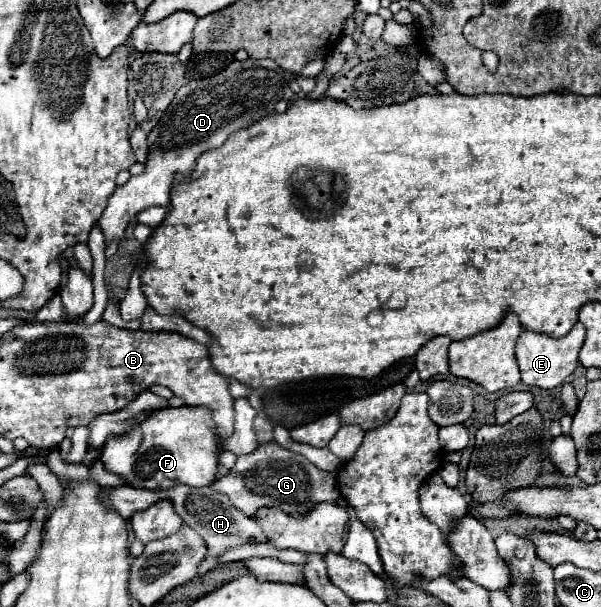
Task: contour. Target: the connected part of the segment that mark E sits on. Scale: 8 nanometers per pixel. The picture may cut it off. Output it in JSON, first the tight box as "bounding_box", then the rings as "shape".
{"bounding_box":[515,325,585,389],"shape":[[[575,325],[565,337],[559,337],[559,339],[543,333],[521,331],[521,337],[517,339],[517,345],[515,345],[515,357],[521,369],[521,383],[531,387],[541,387],[541,389],[553,389],[557,385],[563,385],[565,379],[575,371],[579,363],[579,349],[583,341],[585,341],[583,325]]]}

